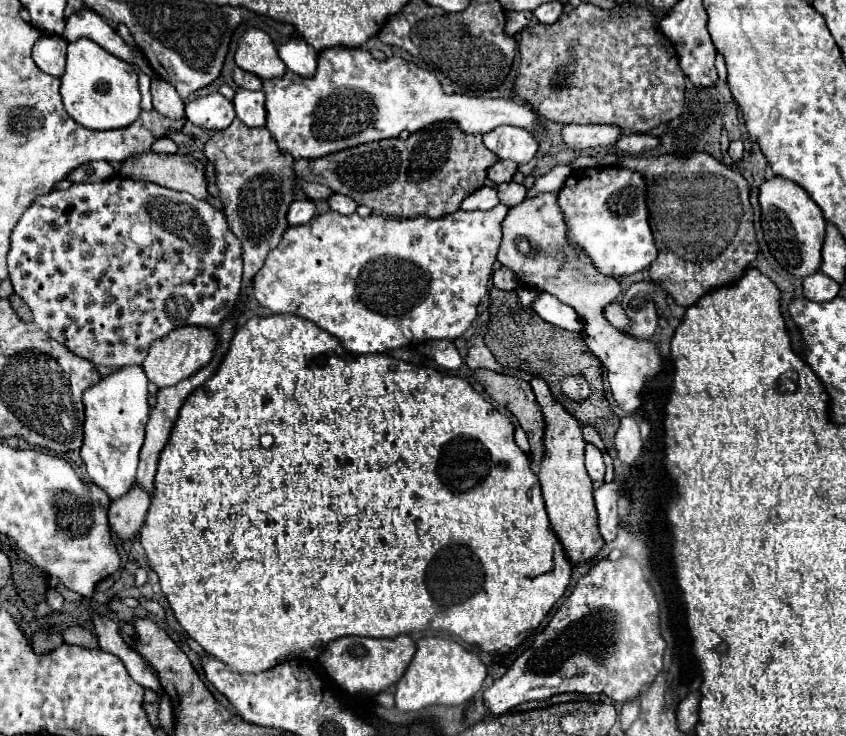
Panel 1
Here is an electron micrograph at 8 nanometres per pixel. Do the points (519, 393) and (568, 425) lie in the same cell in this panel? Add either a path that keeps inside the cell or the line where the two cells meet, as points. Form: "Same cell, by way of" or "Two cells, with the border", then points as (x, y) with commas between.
Two cells, with the border (529, 384), (533, 388), (536, 400), (541, 404), (540, 408), (547, 422), (547, 431), (545, 431), (544, 436), (544, 457), (540, 467), (536, 470)

